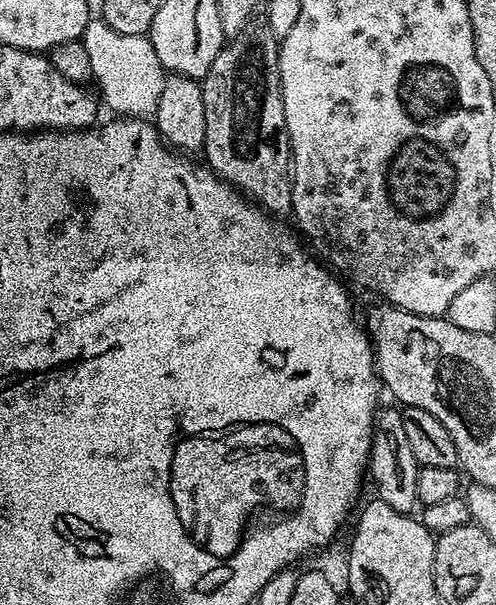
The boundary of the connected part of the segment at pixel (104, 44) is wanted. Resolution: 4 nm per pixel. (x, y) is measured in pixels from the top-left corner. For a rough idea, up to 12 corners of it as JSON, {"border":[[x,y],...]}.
{"border":[[92,18],[82,41],[99,99],[155,113],[166,73],[147,36]]}

